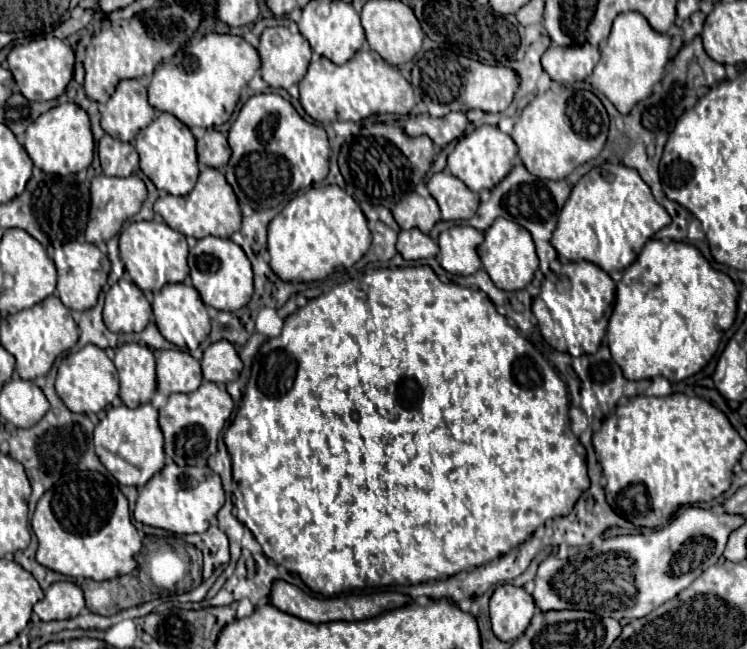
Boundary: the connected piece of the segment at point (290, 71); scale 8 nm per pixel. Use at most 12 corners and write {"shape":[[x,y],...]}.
{"shape":[[288,27],[260,35],[262,79],[296,85],[310,63],[310,43]]}

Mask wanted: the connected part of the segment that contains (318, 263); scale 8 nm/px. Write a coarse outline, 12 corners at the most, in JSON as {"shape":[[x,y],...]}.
{"shape":[[338,185],[299,192],[268,225],[270,267],[318,281],[372,235]]}

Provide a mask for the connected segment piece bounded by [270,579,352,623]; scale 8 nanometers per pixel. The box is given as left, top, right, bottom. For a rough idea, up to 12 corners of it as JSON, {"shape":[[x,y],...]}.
{"shape":[[282,579],[270,605],[310,623],[352,621],[342,597],[312,597]]}

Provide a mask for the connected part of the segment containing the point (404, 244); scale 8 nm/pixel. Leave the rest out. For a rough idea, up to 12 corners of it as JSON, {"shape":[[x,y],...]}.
{"shape":[[420,229],[400,231],[396,249],[408,261],[428,259],[438,245]]}

